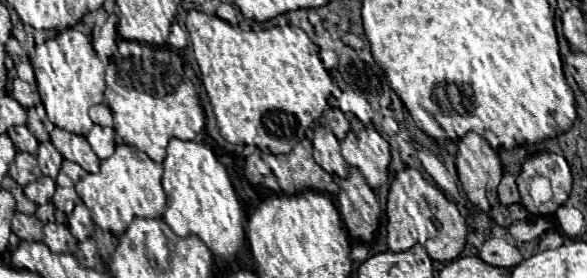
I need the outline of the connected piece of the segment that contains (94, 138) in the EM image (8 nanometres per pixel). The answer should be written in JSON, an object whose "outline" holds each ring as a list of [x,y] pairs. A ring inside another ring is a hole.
{"outline":[[[96,124],[96,126],[88,132],[86,140],[90,142],[92,150],[96,152],[96,156],[98,156],[100,160],[104,160],[104,158],[108,158],[108,156],[114,154],[114,148],[116,148],[116,134],[114,134],[112,128],[102,128],[102,126]]]}

